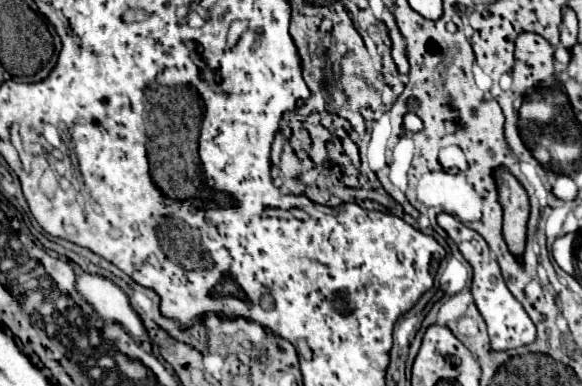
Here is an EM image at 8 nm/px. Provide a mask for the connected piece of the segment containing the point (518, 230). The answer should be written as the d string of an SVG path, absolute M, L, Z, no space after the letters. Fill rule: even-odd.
M497 170L499 182L499 200L503 204L503 236L511 250L511 254L517 258L517 262L523 262L525 252L525 238L527 238L527 220L529 220L529 198L523 186L511 176L507 170Z

